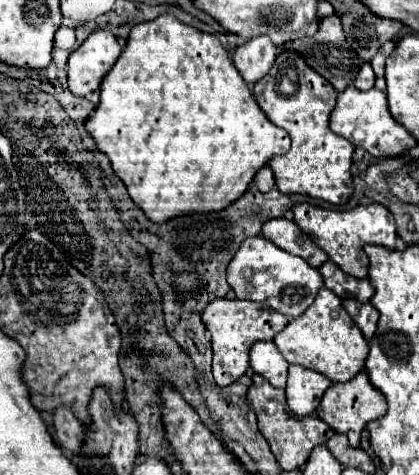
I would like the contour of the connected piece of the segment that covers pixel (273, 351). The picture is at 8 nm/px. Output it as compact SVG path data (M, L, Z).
M255 342L251 346L251 368L275 388L285 388L289 364L277 352L277 346L273 342Z

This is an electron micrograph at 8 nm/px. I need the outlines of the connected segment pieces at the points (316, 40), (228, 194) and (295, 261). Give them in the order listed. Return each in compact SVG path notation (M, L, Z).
M335 14L321 20L319 30L317 30L317 34L313 38L301 38L301 40L287 42L285 48L297 50L313 70L317 70L323 78L327 78L335 86L337 92L343 92L349 84L353 84L353 80L355 80L355 76L357 76L357 72L359 72L359 68L363 64L363 60L357 56L357 52L347 44L341 20Z
M161 14L159 18L151 20L151 22L141 22L141 24L135 24L131 28L131 34L127 38L127 46L123 48L121 52L121 46L117 42L117 38L105 30L105 28L99 28L95 32L91 32L87 36L87 40L69 56L69 72L67 72L67 78L69 78L69 90L77 96L85 96L87 92L95 92L99 90L101 92L101 102L99 106L95 108L93 116L85 122L85 128L87 132L95 138L97 142L97 148L101 152L105 152L111 160L111 168L113 172L125 182L133 202L149 216L149 220L153 222L165 222L167 218L173 218L173 216L179 216L179 214L189 214L189 212L211 212L211 210L223 210L227 208L235 198L239 198L247 188L249 188L249 182L253 180L253 176L257 174L257 170L261 166L265 166L275 154L285 154L291 146L291 138L287 134L287 130L275 126L265 114L263 110L259 108L253 92L249 90L247 82L241 78L241 74L237 72L237 68L233 66L229 54L225 52L225 48L221 46L219 38L215 34L207 34L207 32L199 32L195 30L193 26L187 26L183 24L181 20L177 20L173 14Z
M255 236L247 238L233 256L233 260L229 262L227 284L233 288L239 300L261 302L289 318L297 318L315 300L319 288L323 288L323 278L319 270L309 266L303 258L277 248L263 236Z

